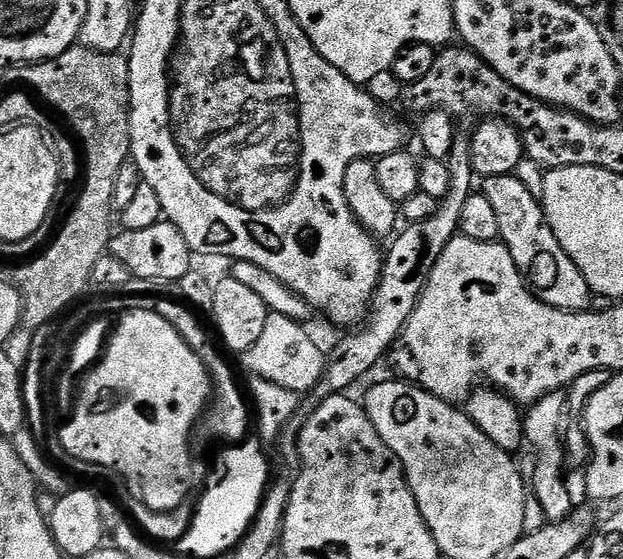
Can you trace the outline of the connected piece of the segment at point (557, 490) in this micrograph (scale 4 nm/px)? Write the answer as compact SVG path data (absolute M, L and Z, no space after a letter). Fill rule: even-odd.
M561 392L548 394L532 403L524 411L525 442L537 449L537 459L533 462L533 484L531 480L532 497L539 500L545 513L546 523L561 522L574 513L573 494L565 487L565 470L567 459L563 441L563 423L565 420L566 395Z

